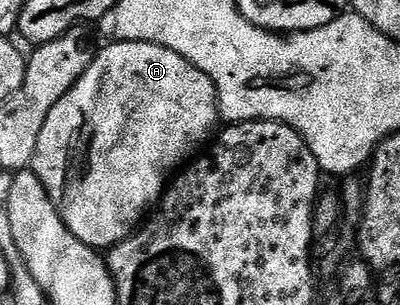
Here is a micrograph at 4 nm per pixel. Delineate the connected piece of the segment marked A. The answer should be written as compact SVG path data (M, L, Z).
M110 41L105 45L109 46L103 47L102 50L98 49L94 53L93 62L85 69L81 79L59 100L59 104L55 104L55 108L51 108L51 116L47 116L47 122L43 124L43 132L39 132L39 146L35 148L31 167L33 173L39 176L47 196L55 204L63 224L67 224L69 231L78 240L98 252L112 250L146 221L150 211L160 203L162 193L166 189L167 183L174 177L175 171L184 167L198 153L197 146L204 147L214 137L215 131L218 129L217 122L219 123L217 89L212 80L203 72L199 72L199 68L195 68L190 62L183 60L183 56L179 56L179 52L171 52L171 48L163 48L159 44L150 42Z

